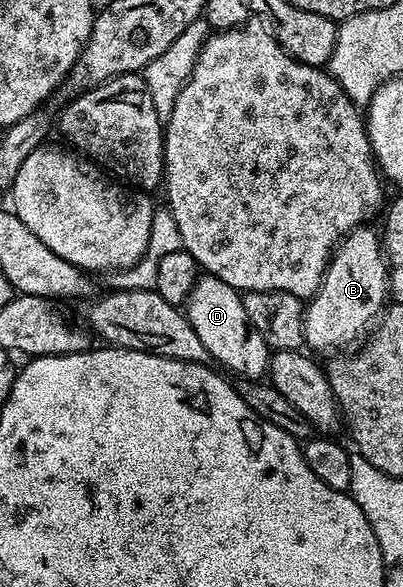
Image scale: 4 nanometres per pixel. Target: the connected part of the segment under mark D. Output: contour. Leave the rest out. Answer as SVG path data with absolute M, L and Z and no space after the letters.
M203 274L190 290L190 298L184 304L184 314L192 329L196 329L196 337L200 337L204 349L219 368L227 367L231 376L243 375L241 378L246 381L258 381L267 374L272 352L264 337L260 337L258 330L250 326L248 313L244 313L242 295L235 287L214 275Z

